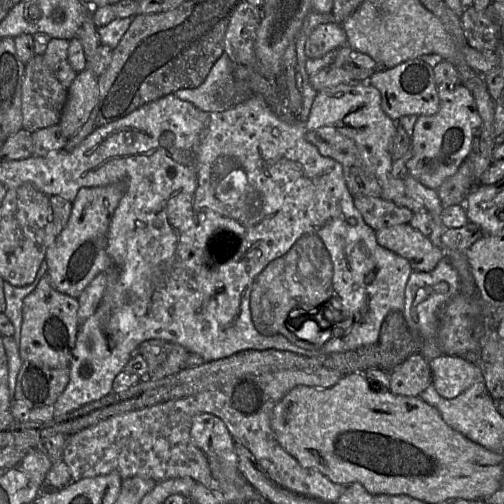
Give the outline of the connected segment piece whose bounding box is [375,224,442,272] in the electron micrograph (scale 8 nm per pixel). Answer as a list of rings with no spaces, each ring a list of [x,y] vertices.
[[[409,224],[382,228],[375,233],[377,243],[408,260],[414,272],[430,272],[442,259],[442,250]]]

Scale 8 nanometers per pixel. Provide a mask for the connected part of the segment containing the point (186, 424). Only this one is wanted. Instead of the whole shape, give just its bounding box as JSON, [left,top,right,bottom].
[62,369,345,503]

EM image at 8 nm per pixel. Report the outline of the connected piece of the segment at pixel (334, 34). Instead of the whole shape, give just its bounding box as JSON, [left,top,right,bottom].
[304,24,347,59]

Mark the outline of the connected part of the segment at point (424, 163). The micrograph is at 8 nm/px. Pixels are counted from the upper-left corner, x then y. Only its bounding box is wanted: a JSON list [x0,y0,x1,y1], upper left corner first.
[406,83,482,190]

